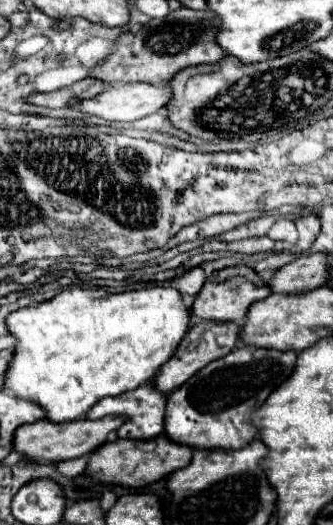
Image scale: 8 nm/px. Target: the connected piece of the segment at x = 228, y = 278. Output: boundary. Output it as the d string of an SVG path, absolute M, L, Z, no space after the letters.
M245 265L227 267L227 269L221 269L219 273L211 273L211 277L207 277L207 281L203 283L201 291L195 295L191 315L199 319L209 319L209 321L235 321L237 325L241 325L245 321L245 313L249 305L271 295L271 289L263 283L253 283L251 275L257 275L257 273Z

